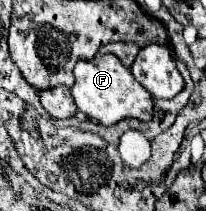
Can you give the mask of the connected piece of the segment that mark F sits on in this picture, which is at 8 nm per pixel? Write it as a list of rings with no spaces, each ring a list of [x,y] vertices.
[[[98,54],[92,60],[78,62],[74,68],[74,78],[74,86],[70,88],[72,98],[76,102],[76,108],[90,120],[104,126],[112,126],[124,118],[138,118],[142,122],[152,120],[152,96],[132,78],[132,72],[124,68],[116,56]]]

